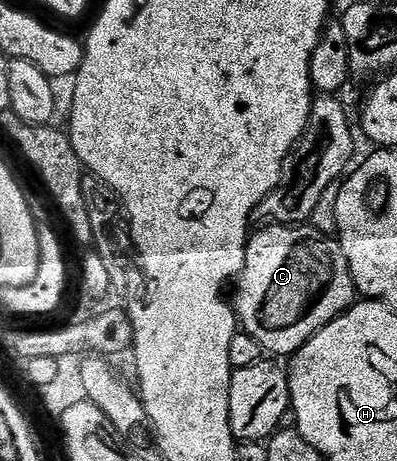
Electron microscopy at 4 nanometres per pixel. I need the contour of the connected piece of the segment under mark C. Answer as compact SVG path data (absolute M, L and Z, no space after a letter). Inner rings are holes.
M269 225L249 236L244 269L238 274L238 292L232 306L241 330L253 337L263 352L293 356L320 329L350 310L356 302L354 278L337 238L321 235L314 225Z

